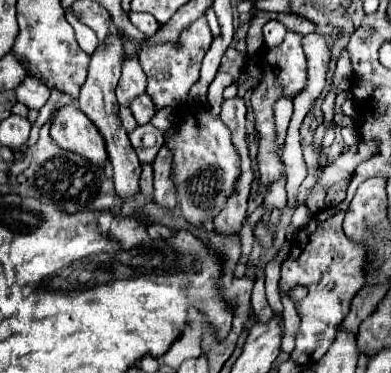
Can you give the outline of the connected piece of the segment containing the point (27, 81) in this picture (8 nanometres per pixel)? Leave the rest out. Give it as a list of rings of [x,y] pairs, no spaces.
[[[32,76],[24,78],[16,88],[16,100],[34,110],[40,110],[48,98],[50,98],[50,90],[46,88],[46,84],[34,80]]]

